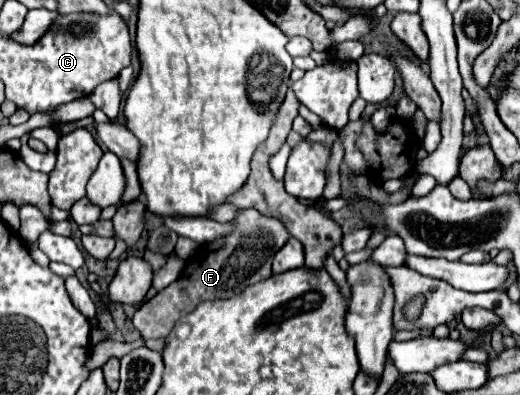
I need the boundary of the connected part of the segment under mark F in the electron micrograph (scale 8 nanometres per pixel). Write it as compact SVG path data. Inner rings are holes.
M242 209L232 223L234 229L228 235L200 245L196 253L186 261L182 275L136 309L132 321L144 339L166 337L172 331L174 323L180 317L188 315L200 301L228 299L272 275L272 257L276 251L280 251L280 247L284 247L290 237L282 221L264 217L256 209Z

